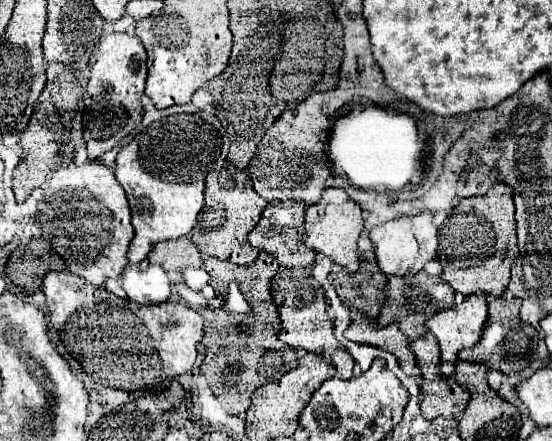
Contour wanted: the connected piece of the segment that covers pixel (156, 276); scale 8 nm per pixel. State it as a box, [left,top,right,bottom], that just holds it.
[122,265,170,305]

